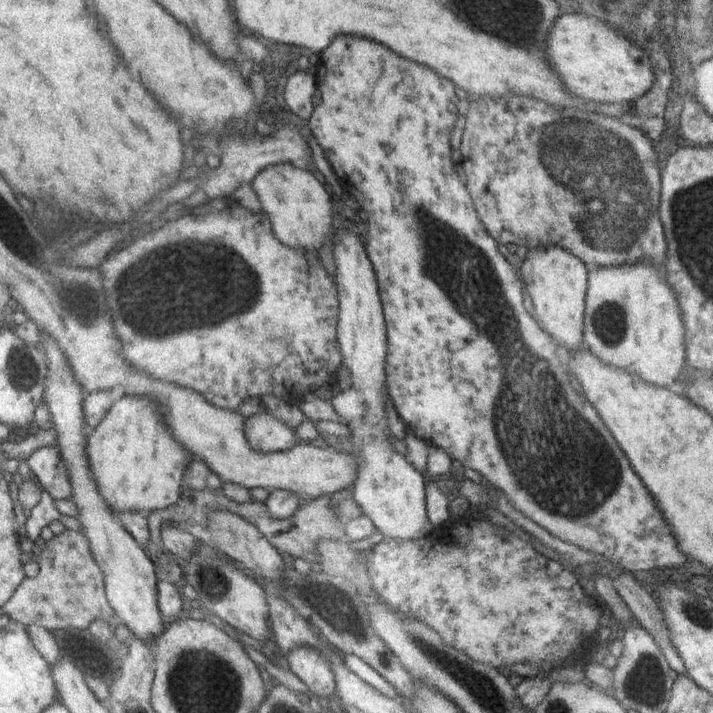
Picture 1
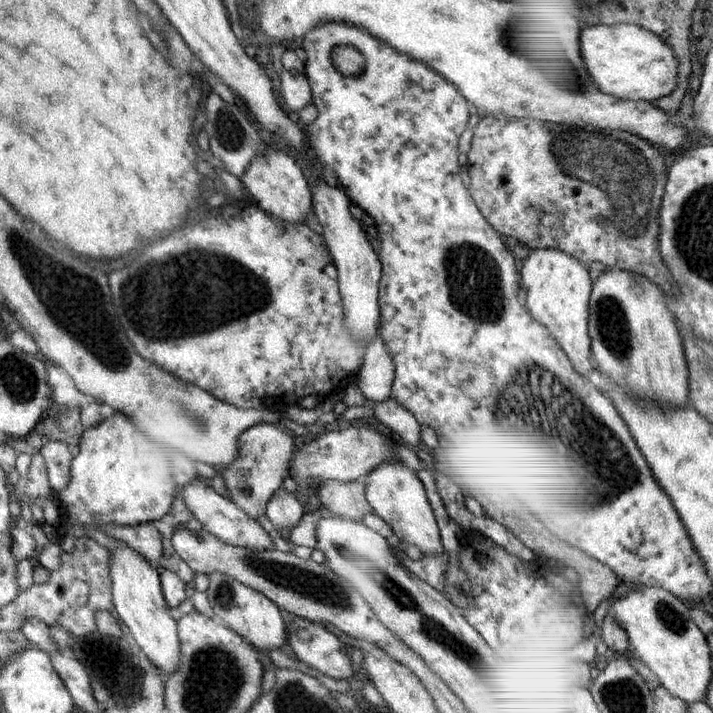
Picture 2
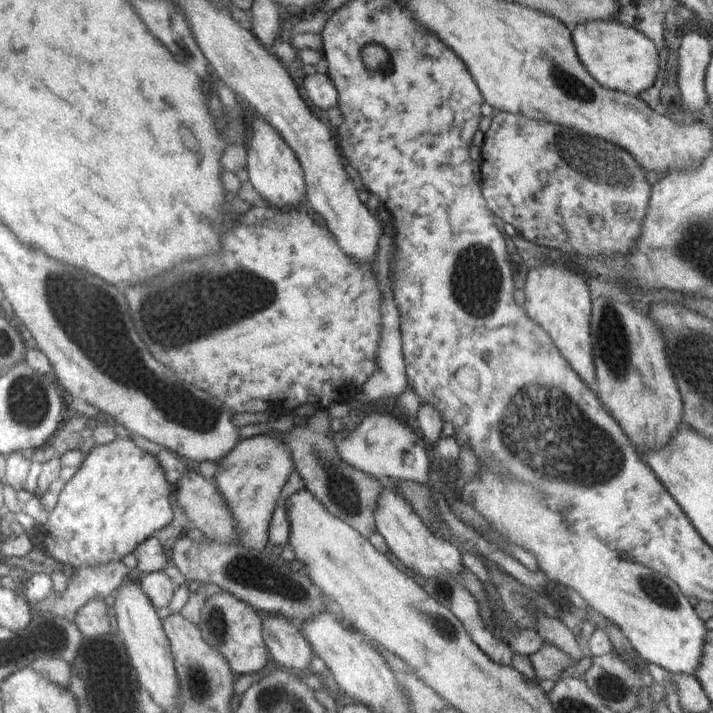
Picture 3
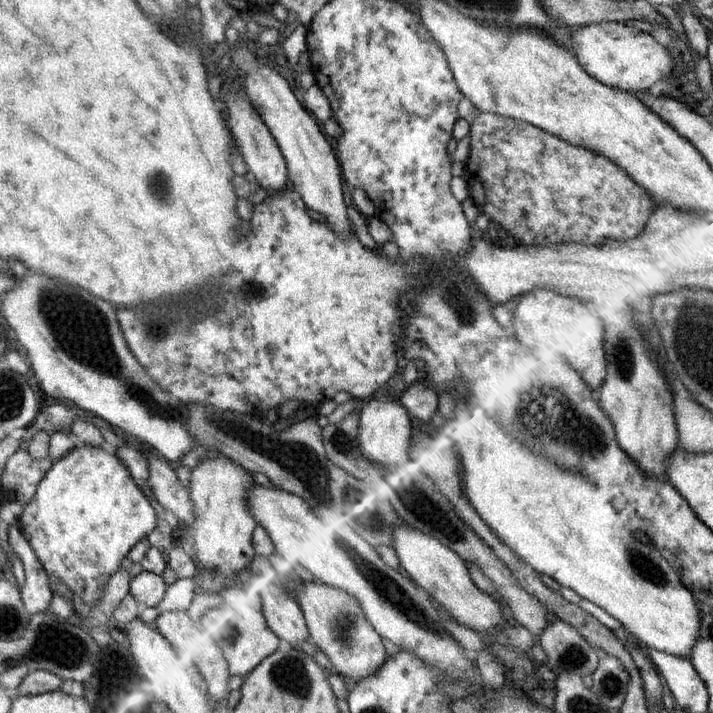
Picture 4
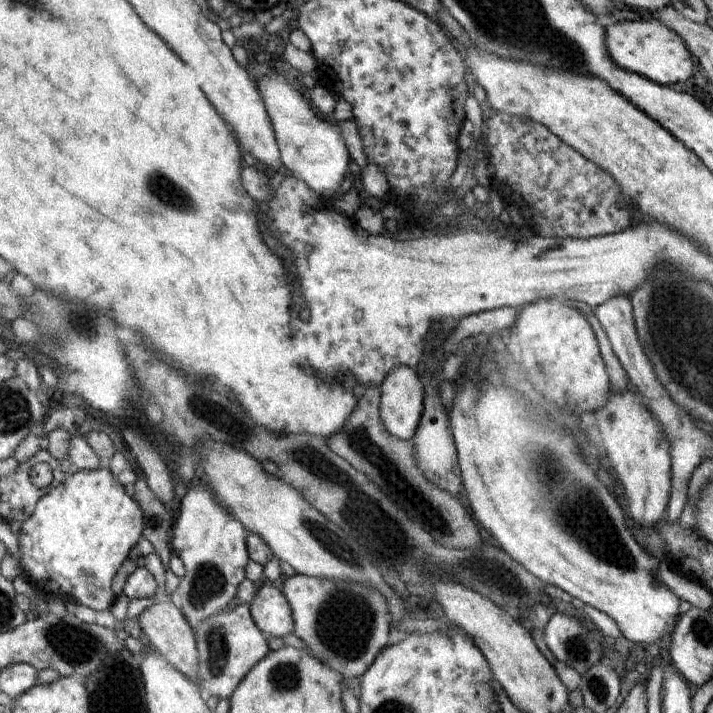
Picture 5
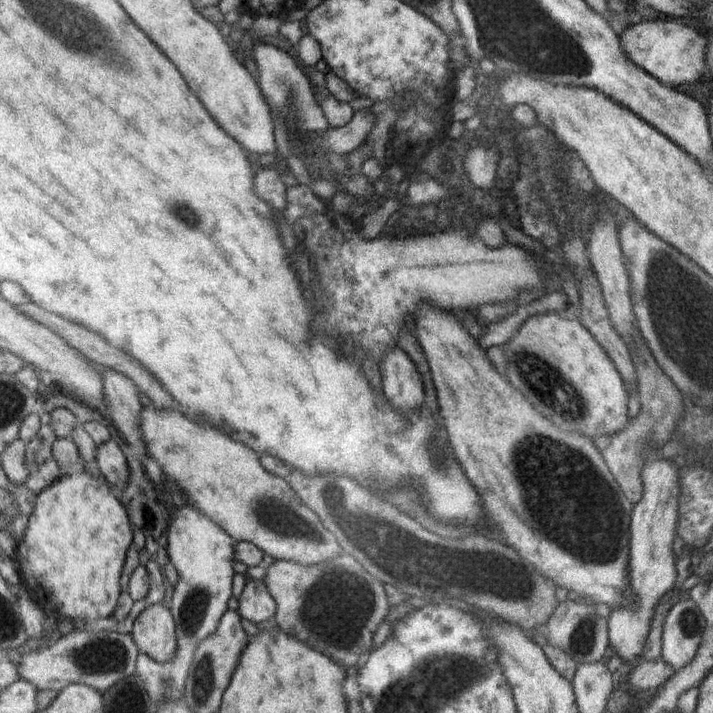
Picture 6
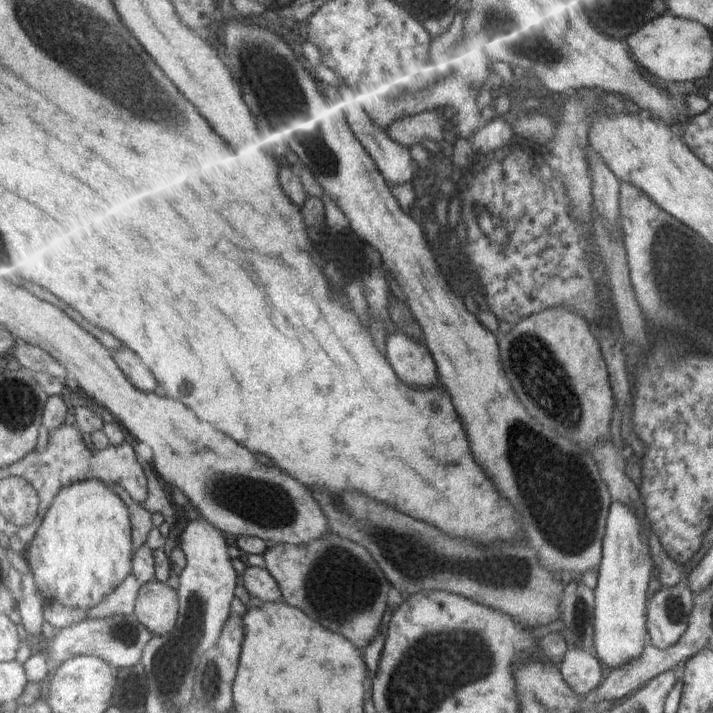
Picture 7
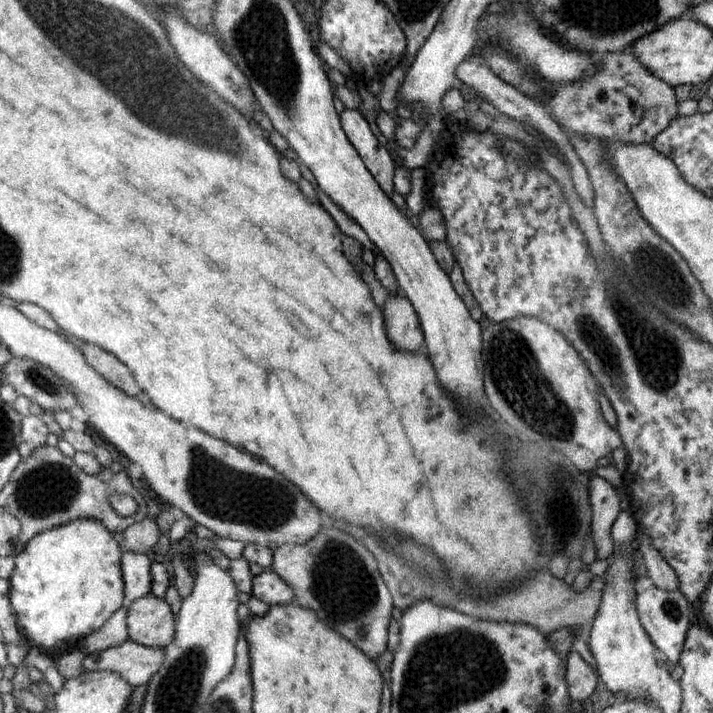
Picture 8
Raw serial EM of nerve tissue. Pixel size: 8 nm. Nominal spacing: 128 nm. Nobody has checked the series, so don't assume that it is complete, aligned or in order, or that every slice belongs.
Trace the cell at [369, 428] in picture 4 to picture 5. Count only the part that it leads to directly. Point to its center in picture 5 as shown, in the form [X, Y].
[401, 401]

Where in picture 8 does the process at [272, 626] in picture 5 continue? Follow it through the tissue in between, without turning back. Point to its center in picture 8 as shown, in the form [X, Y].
[269, 587]

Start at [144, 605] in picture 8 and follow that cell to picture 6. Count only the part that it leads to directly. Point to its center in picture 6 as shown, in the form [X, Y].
[154, 630]

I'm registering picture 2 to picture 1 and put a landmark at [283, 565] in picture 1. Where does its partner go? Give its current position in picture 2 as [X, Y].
[292, 558]

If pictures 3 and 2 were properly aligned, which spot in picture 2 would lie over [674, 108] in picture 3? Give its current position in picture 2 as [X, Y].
[700, 112]

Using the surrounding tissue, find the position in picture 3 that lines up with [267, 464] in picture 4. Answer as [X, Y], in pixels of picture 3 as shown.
[283, 455]

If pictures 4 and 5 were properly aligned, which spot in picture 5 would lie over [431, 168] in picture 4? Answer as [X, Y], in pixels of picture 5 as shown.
[444, 166]

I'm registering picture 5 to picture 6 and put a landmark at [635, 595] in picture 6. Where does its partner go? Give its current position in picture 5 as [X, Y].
[634, 596]

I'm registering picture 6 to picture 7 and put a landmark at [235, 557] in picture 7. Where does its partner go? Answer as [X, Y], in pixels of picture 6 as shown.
[228, 570]

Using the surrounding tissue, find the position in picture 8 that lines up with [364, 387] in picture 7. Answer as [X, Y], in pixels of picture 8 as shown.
[359, 375]

